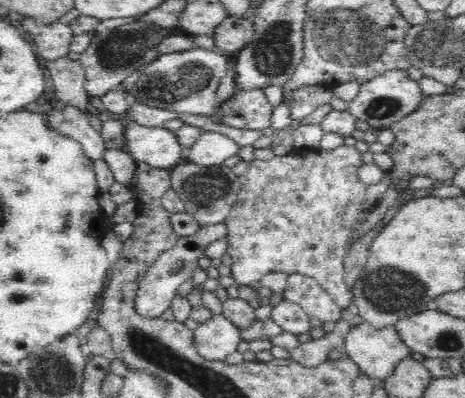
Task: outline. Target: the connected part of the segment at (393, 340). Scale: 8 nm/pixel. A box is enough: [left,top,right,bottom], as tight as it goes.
[345,321,412,380]

